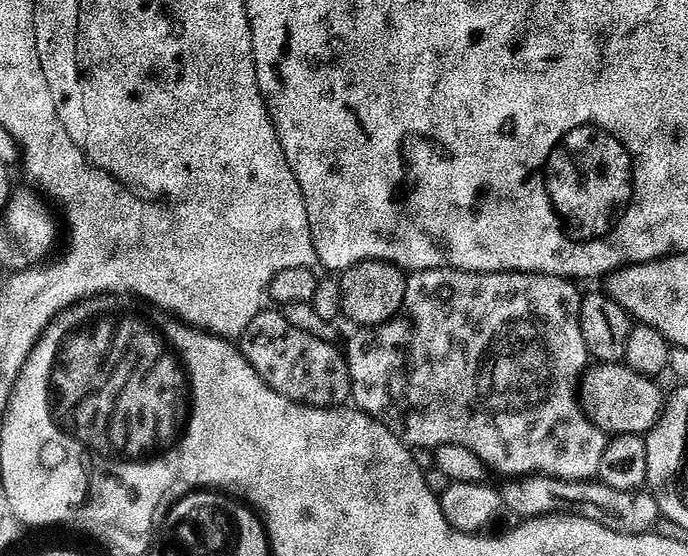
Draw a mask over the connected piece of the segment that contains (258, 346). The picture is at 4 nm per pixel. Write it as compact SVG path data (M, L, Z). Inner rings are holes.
M265 310L260 312L246 326L243 336L238 340L238 351L256 372L256 375L273 388L280 396L306 404L310 408L326 408L340 396L340 387L345 387L346 376L334 361L328 360L332 344L314 338L310 333L295 328L284 317L283 311Z

